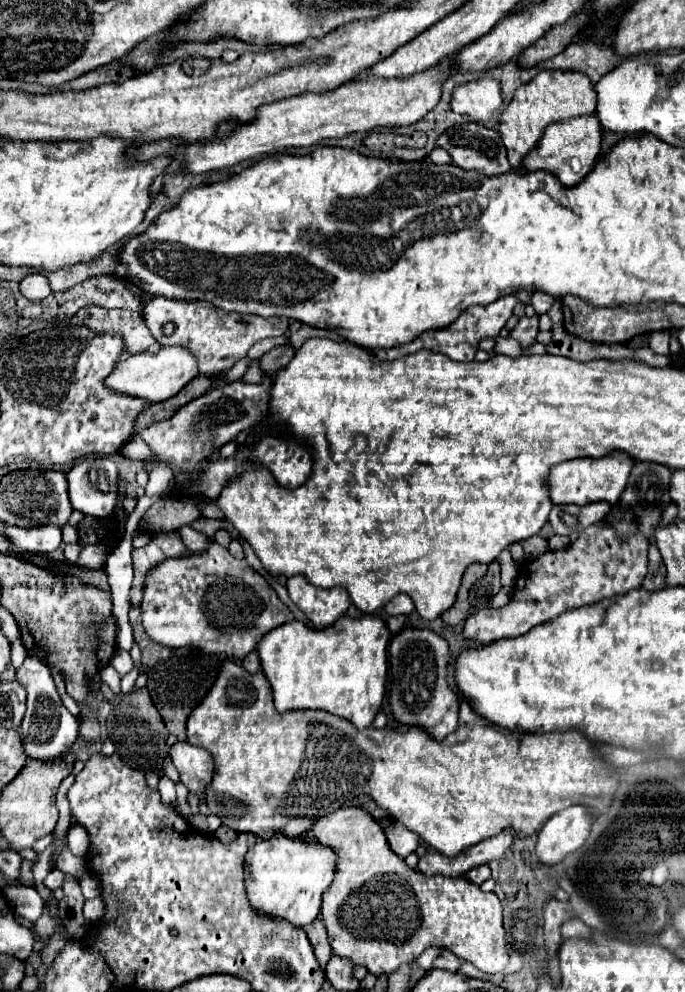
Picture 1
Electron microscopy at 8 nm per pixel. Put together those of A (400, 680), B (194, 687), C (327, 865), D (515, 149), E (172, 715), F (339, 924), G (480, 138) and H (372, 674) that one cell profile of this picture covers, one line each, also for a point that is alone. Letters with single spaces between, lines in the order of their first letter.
A
B E
C
D
F
G
H

